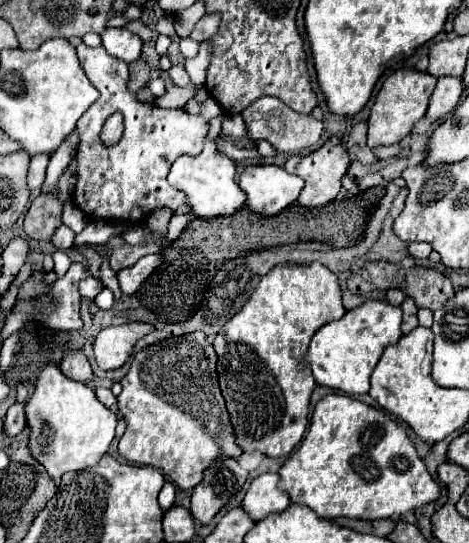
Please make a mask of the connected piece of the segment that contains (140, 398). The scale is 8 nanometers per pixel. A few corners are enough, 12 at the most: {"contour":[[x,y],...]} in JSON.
{"contour":[[202,331],[138,351],[126,461],[194,489],[242,455]]}

